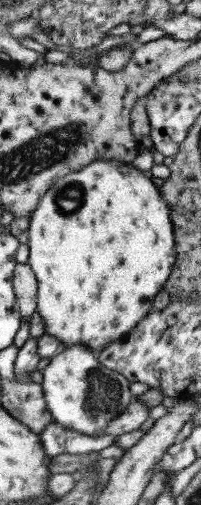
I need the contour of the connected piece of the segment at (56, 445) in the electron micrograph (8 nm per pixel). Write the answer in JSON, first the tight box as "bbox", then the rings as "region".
{"bbox":[38,421,116,458],"region":[[[54,421],[49,423],[38,436],[43,447],[43,452],[50,458],[60,455],[60,453],[74,455],[99,451],[104,449],[104,447],[112,445],[116,437],[116,435],[87,436],[62,427]]]}

